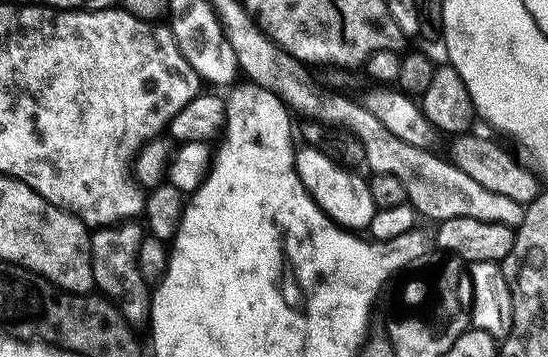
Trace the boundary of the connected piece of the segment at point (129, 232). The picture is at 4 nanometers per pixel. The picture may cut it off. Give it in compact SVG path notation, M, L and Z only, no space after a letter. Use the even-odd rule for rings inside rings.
M127 221L113 227L100 227L90 236L95 288L114 304L114 308L130 325L145 324L150 318L152 291L138 268L138 250L143 238L144 227L138 221Z

